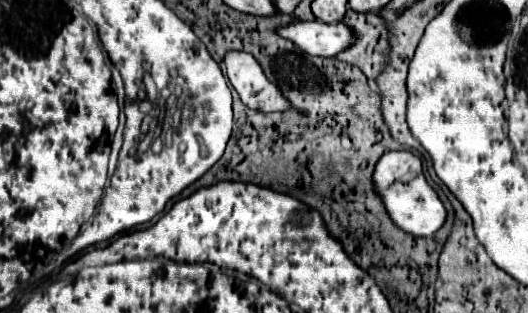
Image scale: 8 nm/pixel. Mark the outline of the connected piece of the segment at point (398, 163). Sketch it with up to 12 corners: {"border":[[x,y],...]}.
{"border":[[408,151],[384,153],[372,183],[400,231],[430,237],[446,209]]}

